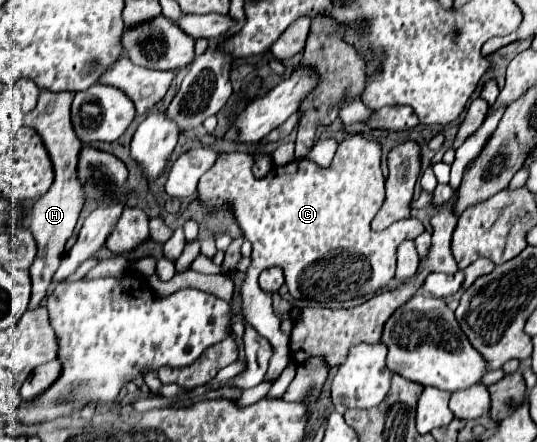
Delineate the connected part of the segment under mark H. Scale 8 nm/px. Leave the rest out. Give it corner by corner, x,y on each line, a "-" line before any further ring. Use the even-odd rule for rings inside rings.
40,91
40,99
38,99
36,109
24,117
24,125
34,127
38,131
38,135
42,137
42,141
50,153
50,159
54,163
54,175
56,175
48,193
42,195
34,203
32,217
30,217
30,231
38,243
38,253
36,253
36,259
30,267
32,297
30,297
28,309
36,309
40,305
40,301
46,297
48,287
52,283
52,277
62,261
64,243
72,235
76,221
78,221
78,215
82,211
82,205
84,205
84,189
82,189
82,183
78,181
78,175
76,175
78,155
82,149
82,143
78,143
78,139
74,135
74,127
70,123
70,103
72,103
72,95
50,95
50,91

